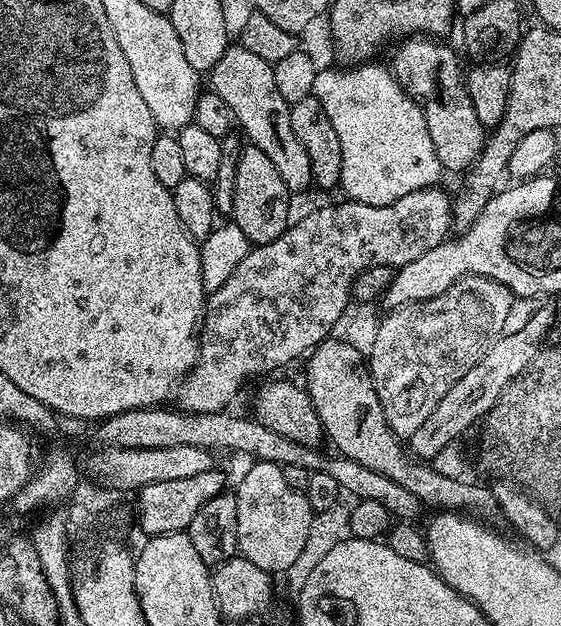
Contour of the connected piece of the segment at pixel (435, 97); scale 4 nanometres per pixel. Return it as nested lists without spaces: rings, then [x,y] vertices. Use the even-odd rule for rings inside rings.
[[[407,38],[398,45],[399,48],[395,52],[395,57],[389,61],[389,67],[392,72],[395,73],[396,80],[399,81],[399,84],[403,89],[409,93],[415,100],[420,101],[423,105],[423,113],[425,114],[425,122],[429,126],[429,138],[433,138],[433,150],[437,150],[437,158],[439,159],[440,169],[446,170],[447,168],[451,172],[462,173],[464,170],[467,170],[475,163],[475,160],[478,159],[479,155],[482,152],[483,144],[488,138],[488,129],[484,128],[481,118],[477,118],[477,110],[473,110],[473,102],[469,102],[469,94],[467,93],[467,81],[465,79],[465,68],[464,65],[459,65],[459,56],[450,48],[449,45],[443,44],[447,42],[440,42],[435,38]]]

